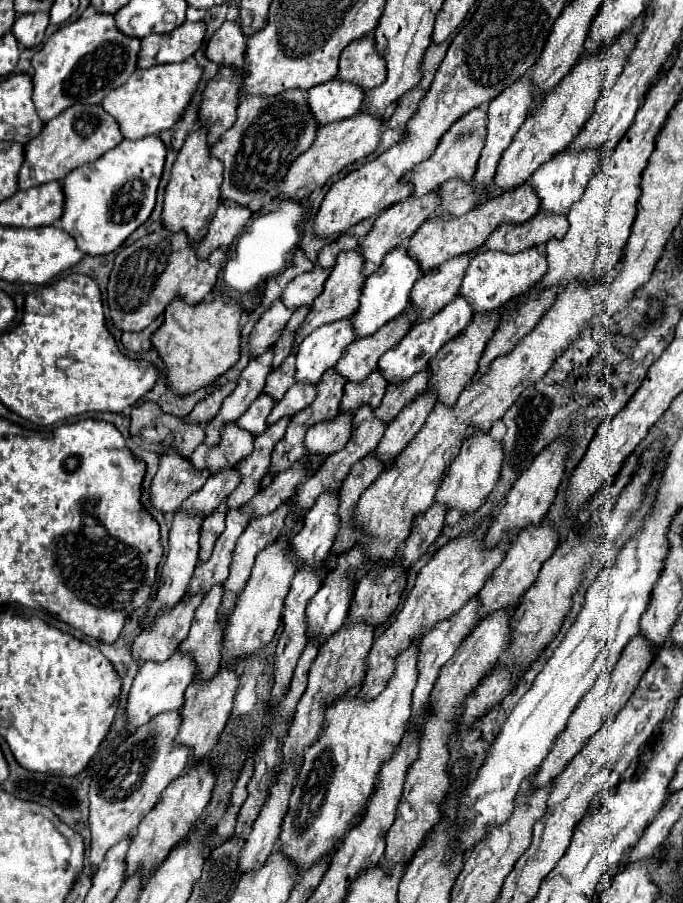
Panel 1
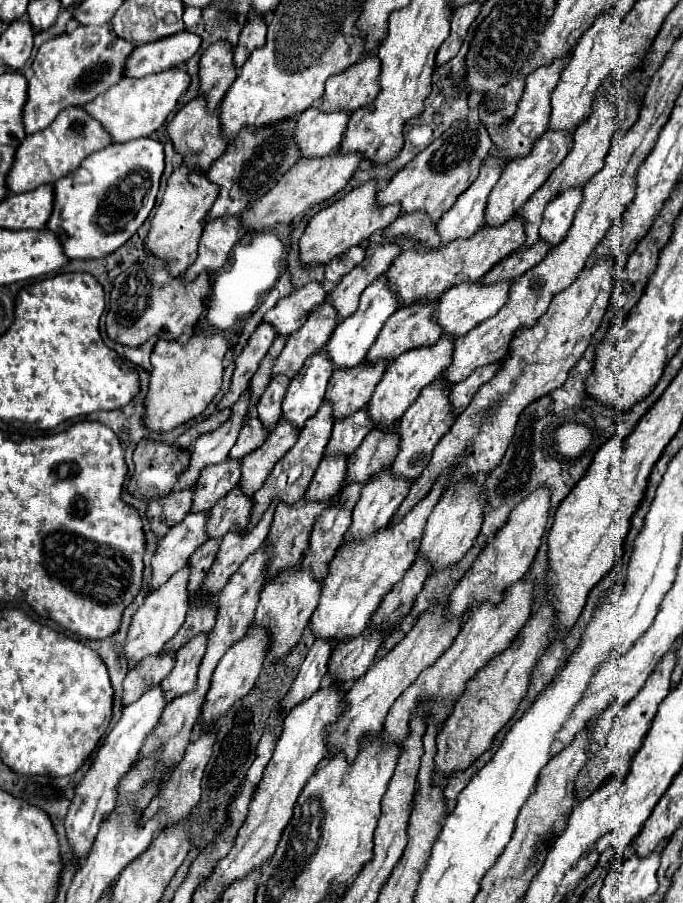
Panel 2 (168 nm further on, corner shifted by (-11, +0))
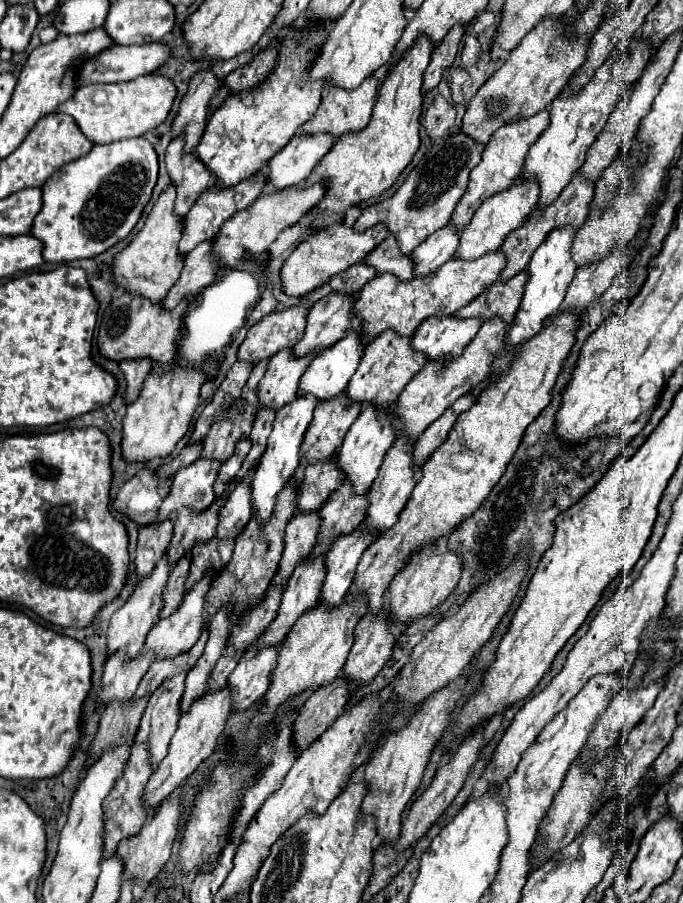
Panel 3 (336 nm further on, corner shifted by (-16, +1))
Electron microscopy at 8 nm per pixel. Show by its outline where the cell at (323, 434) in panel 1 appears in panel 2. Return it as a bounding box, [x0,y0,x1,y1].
[305,454,347,500]

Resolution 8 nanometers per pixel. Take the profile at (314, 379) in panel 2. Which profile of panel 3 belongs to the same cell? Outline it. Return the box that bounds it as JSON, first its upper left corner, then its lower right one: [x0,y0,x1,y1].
[250,397,316,527]

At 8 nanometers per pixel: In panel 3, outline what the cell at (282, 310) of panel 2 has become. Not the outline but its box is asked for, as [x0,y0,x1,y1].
[238,307,306,363]

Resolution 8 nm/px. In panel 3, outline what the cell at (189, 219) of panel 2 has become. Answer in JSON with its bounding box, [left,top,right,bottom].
[112,187,184,303]

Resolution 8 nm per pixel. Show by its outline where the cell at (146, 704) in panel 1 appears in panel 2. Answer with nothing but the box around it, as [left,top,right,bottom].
[65,684,169,860]

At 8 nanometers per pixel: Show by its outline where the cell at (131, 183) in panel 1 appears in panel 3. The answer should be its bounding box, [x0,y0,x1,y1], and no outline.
[30,137,158,263]

